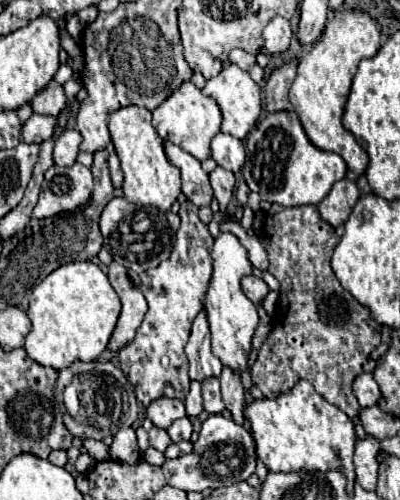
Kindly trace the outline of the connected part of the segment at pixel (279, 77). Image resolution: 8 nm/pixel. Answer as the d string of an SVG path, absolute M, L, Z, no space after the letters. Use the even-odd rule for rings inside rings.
M287 63L279 69L275 69L267 81L265 87L265 101L267 101L267 111L291 111L293 105L289 103L289 89L293 85L295 79L295 71L297 65L295 63Z

